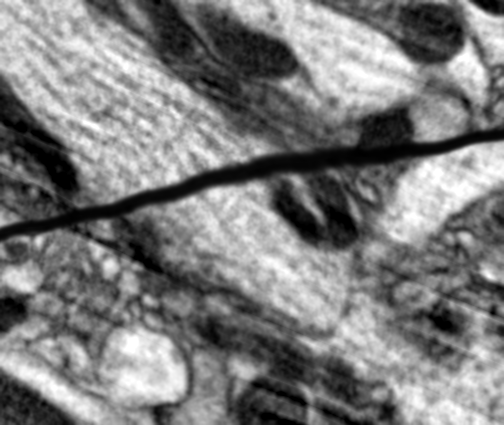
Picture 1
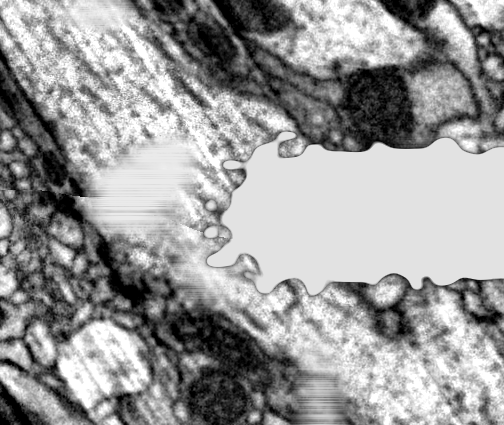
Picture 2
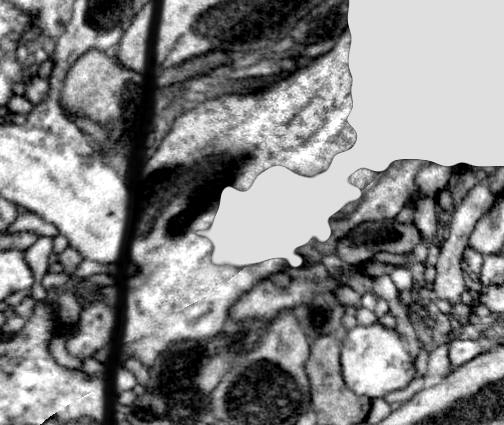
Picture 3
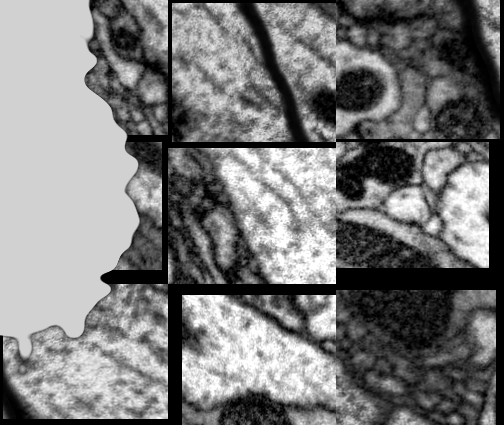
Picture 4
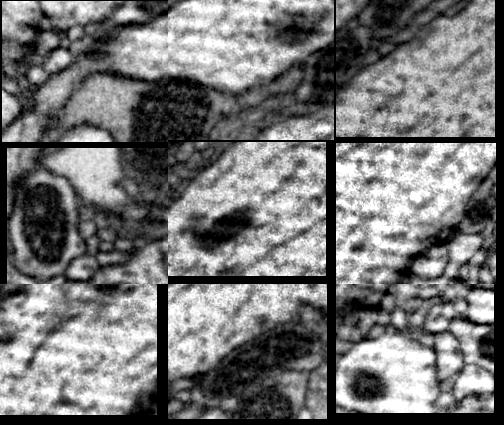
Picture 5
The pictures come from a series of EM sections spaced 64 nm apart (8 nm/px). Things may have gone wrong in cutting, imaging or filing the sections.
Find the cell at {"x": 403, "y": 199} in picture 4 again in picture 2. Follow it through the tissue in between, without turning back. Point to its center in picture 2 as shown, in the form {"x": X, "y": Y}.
{"x": 14, "y": 351}

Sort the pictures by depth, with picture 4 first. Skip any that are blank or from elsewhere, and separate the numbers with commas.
4, 5, 2, 1, 3

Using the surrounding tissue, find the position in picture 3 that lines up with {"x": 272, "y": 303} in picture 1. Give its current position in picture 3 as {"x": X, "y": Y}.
{"x": 249, "y": 283}

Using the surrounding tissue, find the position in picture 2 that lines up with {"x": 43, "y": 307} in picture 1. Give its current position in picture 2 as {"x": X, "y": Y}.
{"x": 13, "y": 309}

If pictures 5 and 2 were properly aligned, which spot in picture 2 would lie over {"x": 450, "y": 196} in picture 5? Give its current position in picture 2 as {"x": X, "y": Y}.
{"x": 86, "y": 164}

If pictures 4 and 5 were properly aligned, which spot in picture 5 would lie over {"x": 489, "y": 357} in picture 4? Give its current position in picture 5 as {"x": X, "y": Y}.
{"x": 86, "y": 184}

